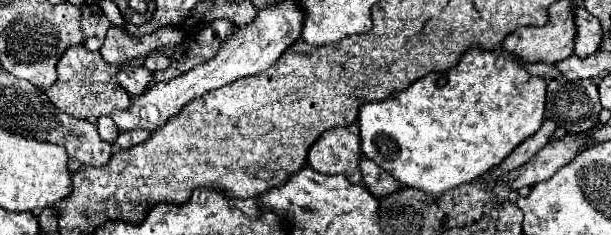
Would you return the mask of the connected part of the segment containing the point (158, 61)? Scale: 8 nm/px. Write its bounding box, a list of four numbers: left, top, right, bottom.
[145,52,169,70]

